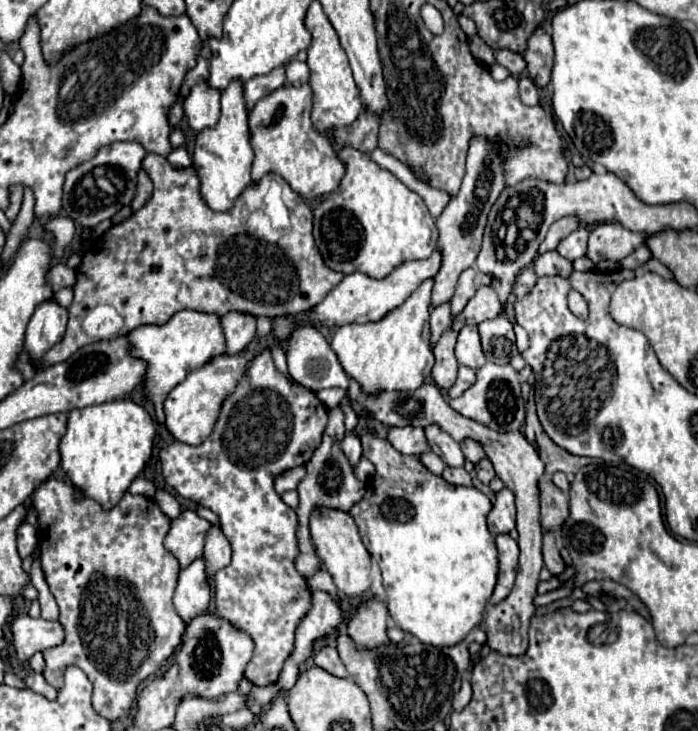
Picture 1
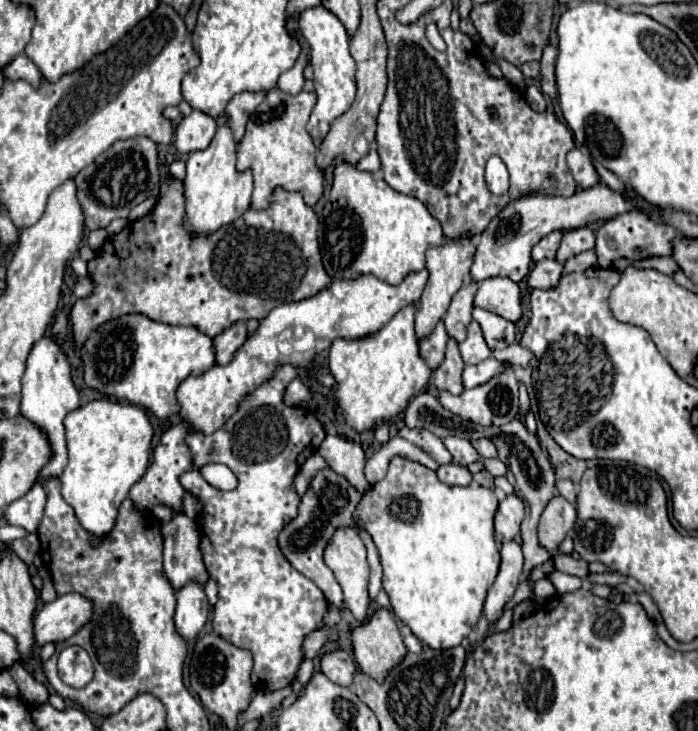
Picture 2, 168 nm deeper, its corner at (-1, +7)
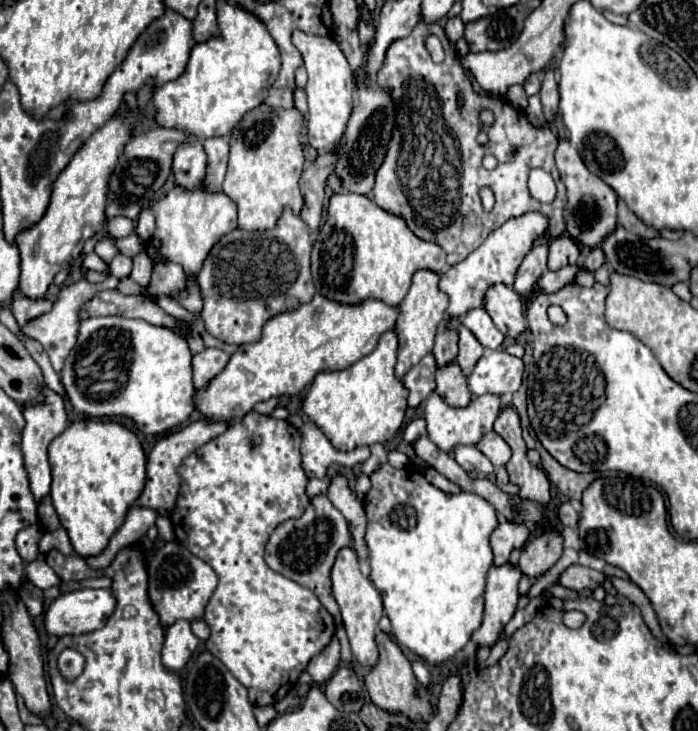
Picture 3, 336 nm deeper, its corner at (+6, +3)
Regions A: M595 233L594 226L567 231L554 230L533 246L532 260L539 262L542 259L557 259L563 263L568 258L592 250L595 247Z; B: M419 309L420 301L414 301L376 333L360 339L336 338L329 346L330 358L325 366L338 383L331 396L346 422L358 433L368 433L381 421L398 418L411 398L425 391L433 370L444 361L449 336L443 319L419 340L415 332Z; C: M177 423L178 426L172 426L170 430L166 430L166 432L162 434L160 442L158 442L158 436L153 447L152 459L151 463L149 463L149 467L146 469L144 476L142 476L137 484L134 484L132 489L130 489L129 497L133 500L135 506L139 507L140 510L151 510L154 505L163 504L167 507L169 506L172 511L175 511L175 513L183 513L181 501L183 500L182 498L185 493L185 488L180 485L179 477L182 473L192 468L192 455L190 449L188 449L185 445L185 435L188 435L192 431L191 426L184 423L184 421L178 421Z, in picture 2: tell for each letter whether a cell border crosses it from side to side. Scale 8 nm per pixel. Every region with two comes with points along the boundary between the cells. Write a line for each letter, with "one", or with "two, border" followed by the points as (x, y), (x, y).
A: two, border (564, 231), (555, 253), (556, 258)
B: two, border (420, 340), (418, 342), (419, 351), (432, 370)
C: one

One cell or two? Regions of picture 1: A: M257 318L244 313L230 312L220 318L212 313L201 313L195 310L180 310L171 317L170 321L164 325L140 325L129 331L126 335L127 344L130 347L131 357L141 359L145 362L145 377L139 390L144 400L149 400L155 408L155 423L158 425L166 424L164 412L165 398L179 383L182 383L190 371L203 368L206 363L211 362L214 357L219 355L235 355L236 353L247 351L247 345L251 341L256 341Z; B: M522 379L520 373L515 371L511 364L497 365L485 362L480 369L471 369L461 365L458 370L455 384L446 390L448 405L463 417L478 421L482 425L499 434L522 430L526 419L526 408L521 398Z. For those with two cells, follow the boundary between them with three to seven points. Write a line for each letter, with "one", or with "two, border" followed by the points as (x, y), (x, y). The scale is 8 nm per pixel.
A: two, border (221, 318), (220, 327), (224, 337), (224, 353)
B: two, border (476, 369), (473, 384), (459, 396), (447, 398)

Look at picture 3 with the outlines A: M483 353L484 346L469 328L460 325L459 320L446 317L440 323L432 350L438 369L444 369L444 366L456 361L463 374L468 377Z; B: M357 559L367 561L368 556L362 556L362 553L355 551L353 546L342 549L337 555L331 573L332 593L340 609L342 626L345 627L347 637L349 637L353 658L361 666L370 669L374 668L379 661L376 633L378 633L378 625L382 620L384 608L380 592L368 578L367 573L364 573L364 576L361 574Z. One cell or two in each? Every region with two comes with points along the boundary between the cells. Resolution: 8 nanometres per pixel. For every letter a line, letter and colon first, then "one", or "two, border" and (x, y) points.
A: two, border (459, 324), (457, 328), (456, 360)
B: one

